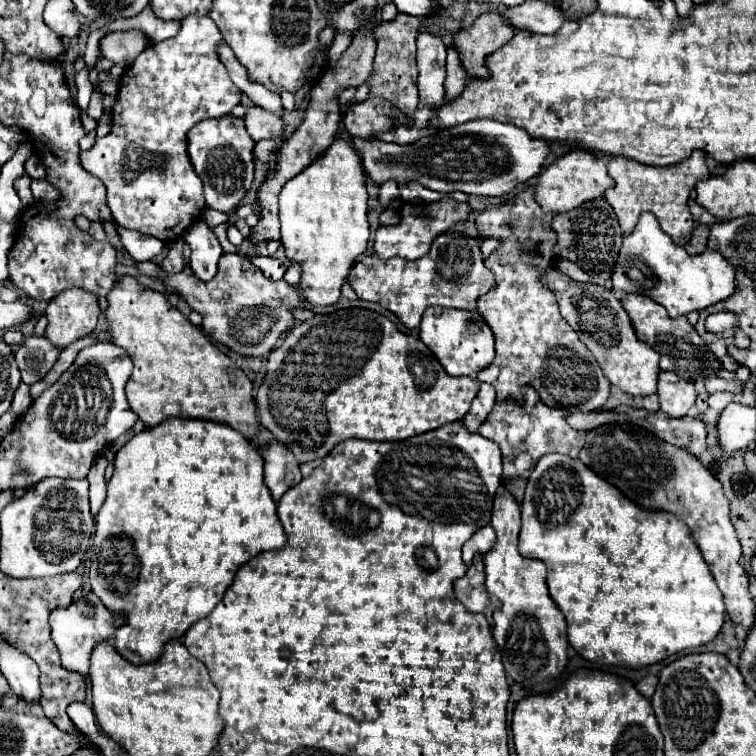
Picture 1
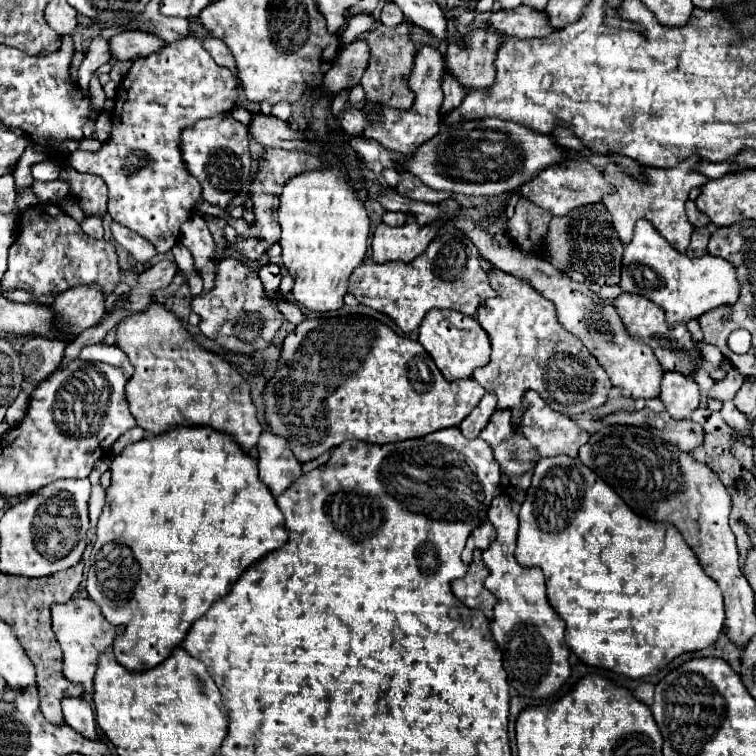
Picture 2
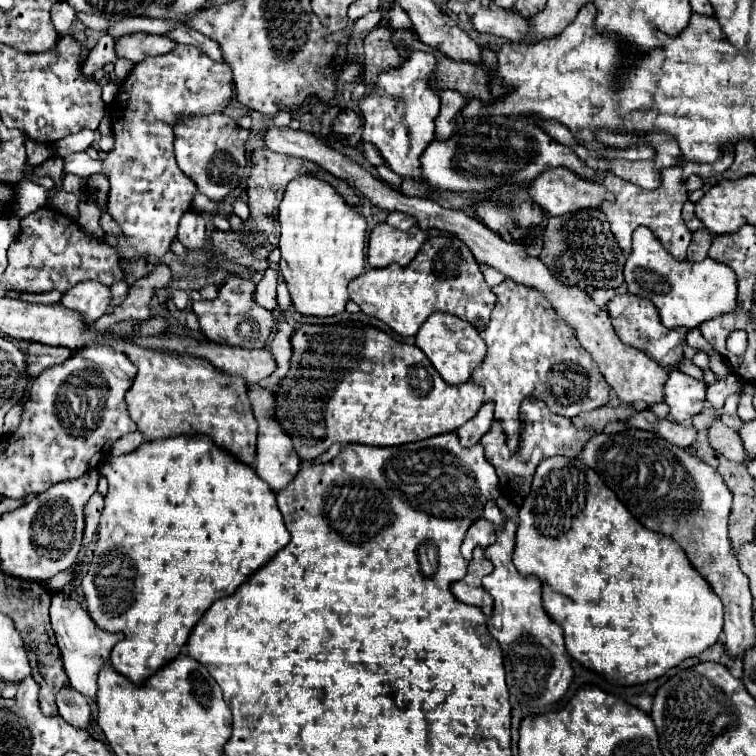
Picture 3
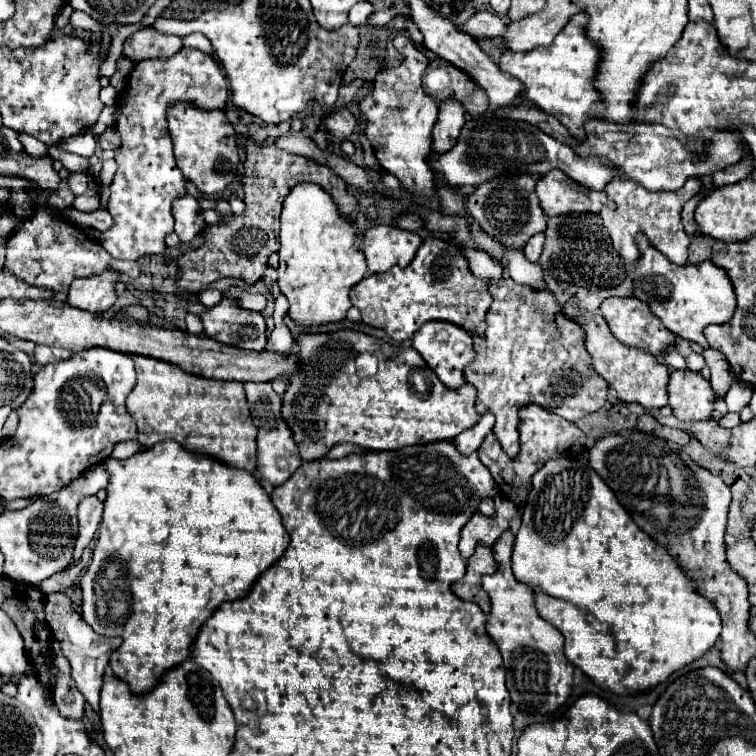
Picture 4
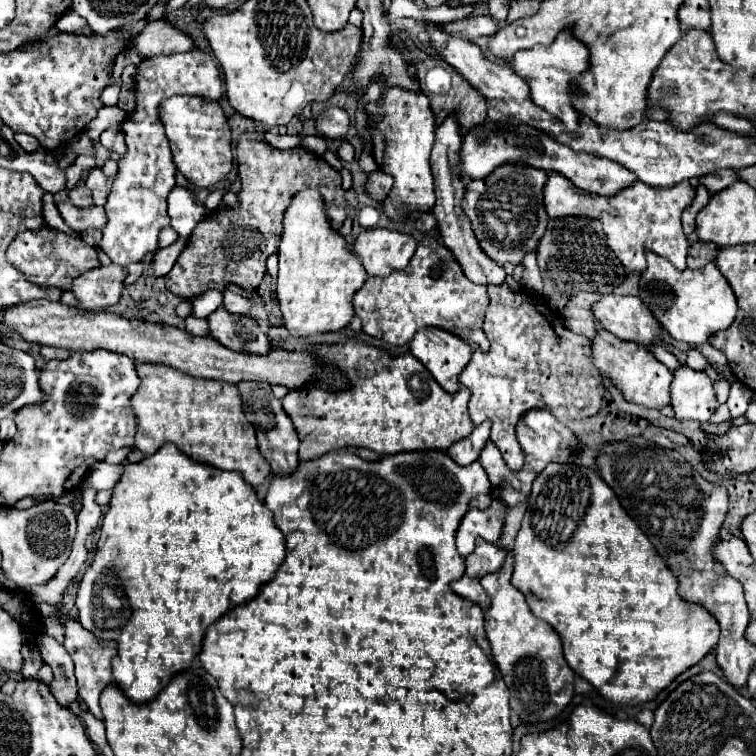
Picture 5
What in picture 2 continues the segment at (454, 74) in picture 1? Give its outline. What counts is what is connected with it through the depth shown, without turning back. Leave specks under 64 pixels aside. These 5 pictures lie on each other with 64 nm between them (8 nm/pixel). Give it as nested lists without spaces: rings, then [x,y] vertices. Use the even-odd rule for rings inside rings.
[[[442,80],[442,92],[444,92],[444,102],[442,102],[440,116],[444,118],[446,114],[450,114],[462,104],[466,92],[464,88],[460,88],[460,84],[456,84],[456,80]]]

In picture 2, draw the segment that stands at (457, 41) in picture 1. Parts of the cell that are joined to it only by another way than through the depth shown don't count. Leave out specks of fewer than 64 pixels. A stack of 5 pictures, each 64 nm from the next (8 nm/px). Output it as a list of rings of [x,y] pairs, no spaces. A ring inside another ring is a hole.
[[[480,28],[464,36],[464,46],[458,46],[454,40],[450,40],[444,56],[446,74],[454,76],[466,90],[490,88],[496,78],[494,60],[500,38],[502,36],[496,36],[496,32]]]

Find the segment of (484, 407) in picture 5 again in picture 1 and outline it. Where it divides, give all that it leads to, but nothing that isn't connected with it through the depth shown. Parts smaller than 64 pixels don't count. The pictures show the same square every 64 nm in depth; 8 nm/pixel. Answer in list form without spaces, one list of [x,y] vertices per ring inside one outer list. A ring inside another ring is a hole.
[[[532,186],[520,192],[512,204],[490,206],[476,216],[476,228],[482,232],[482,240],[490,236],[498,236],[502,242],[502,246],[494,250],[492,256],[488,258],[488,266],[494,272],[496,286],[492,288],[492,292],[480,296],[478,300],[478,312],[484,318],[484,322],[490,326],[496,340],[496,358],[488,368],[478,372],[476,378],[478,382],[488,382],[496,388],[498,402],[512,398],[522,386],[532,386],[548,406],[562,408],[566,412],[592,412],[592,410],[600,410],[608,400],[610,382],[604,376],[602,368],[598,366],[592,352],[582,344],[578,334],[572,328],[568,328],[568,324],[560,316],[558,304],[552,292],[548,288],[542,288],[538,280],[544,268],[554,266],[552,248],[556,242],[556,232],[552,232],[552,228],[548,226],[550,220],[552,216],[544,214],[542,208],[536,204]]]

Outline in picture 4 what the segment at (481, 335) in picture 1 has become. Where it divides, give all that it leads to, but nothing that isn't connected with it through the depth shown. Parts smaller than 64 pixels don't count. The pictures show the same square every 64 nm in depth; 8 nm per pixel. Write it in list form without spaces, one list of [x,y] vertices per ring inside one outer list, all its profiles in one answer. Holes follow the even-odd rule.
[[[428,322],[424,324],[412,338],[412,348],[426,360],[426,364],[436,372],[440,382],[452,390],[460,388],[464,384],[464,366],[474,360],[474,342],[468,332],[462,328],[456,328],[454,324],[442,324],[442,322]]]

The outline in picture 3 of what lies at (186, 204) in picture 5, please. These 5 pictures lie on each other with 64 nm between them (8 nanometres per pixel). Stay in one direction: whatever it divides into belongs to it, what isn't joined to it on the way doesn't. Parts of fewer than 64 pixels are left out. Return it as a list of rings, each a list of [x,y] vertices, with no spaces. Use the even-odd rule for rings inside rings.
[[[186,210],[178,224],[178,240],[188,250],[202,250],[206,242],[206,220],[196,216],[196,210]]]

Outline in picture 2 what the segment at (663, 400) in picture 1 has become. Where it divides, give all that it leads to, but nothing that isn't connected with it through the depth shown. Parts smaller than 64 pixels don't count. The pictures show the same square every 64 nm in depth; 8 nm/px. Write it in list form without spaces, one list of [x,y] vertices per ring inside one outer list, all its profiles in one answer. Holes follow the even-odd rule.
[[[666,372],[662,378],[662,392],[660,400],[666,406],[666,412],[674,420],[686,420],[700,404],[700,386],[680,374],[680,372]]]

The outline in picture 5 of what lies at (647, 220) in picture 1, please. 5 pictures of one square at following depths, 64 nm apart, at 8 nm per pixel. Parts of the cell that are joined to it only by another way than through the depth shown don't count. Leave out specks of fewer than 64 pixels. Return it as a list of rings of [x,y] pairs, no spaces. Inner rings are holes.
[[[648,252],[646,262],[648,268],[642,272],[640,298],[674,340],[698,346],[706,344],[716,332],[730,328],[738,310],[736,296],[714,262],[700,270],[686,268],[682,272],[654,252]]]

